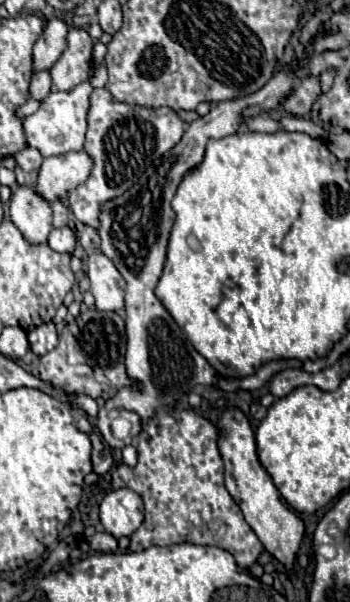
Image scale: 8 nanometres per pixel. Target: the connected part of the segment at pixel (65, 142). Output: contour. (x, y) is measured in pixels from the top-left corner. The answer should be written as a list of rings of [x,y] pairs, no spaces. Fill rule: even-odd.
[[[79,83],[71,91],[57,91],[49,93],[39,111],[29,115],[25,119],[25,133],[29,147],[35,147],[43,157],[53,155],[65,155],[69,151],[81,151],[85,143],[85,131],[87,131],[87,113],[89,113],[89,95],[93,87],[91,83]]]

